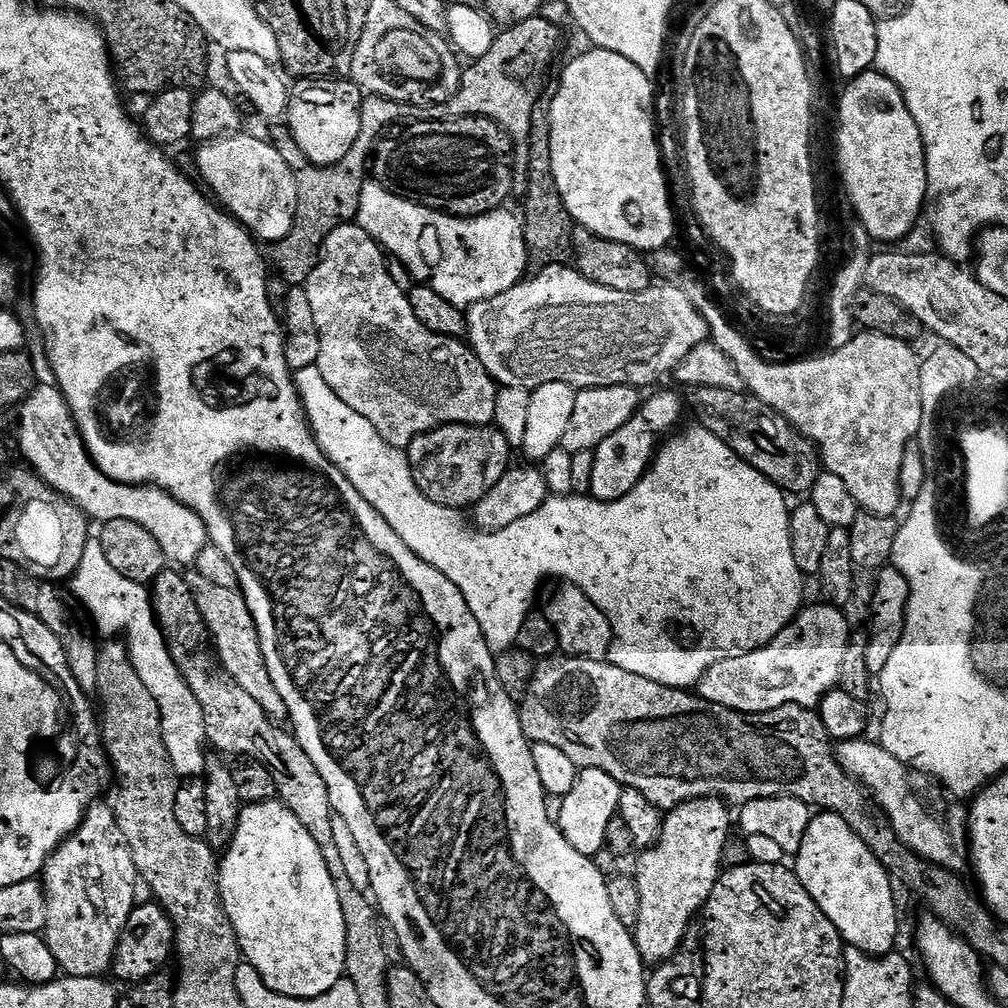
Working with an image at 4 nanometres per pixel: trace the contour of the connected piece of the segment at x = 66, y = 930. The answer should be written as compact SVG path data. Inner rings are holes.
M93 802L88 805L82 823L45 864L42 883L46 894L46 926L42 935L54 954L59 971L70 976L103 977L111 969L122 930L133 908L138 904L138 873L134 858L130 854L130 846L122 834L120 821L117 820L115 807L111 803Z

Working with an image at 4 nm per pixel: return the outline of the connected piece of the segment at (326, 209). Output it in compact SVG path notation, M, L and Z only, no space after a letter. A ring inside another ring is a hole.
M364 142L352 145L350 154L337 164L317 166L307 162L295 169L298 186L296 203L296 224L285 240L279 241L280 268L284 272L296 272L300 278L307 278L312 267L320 259L324 240L338 226L355 221L360 215L360 191L364 189L365 177L360 177L360 159L368 152Z

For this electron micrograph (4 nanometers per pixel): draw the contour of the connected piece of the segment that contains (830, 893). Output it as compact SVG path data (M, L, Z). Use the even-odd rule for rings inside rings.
M824 810L813 815L802 838L800 851L794 857L794 871L802 886L806 886L810 898L818 902L822 914L826 914L826 918L834 922L847 947L862 950L867 956L884 956L897 947L896 935L900 932L900 916L896 913L896 896L892 893L894 881L882 866L882 862L874 858L870 846L862 842L862 838L838 813Z

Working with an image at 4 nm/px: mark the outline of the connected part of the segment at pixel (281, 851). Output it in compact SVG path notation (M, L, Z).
M277 798L274 800L264 800L261 804L250 804L241 807L240 821L236 827L236 832L232 835L232 840L228 847L223 849L220 866L220 897L224 903L226 914L236 931L236 937L240 943L240 950L243 959L258 970L262 982L270 986L283 996L290 998L318 998L326 994L345 975L344 963L346 962L346 918L342 918L342 902L338 902L338 890L334 886L334 878L326 866L326 858L322 858L322 850L314 838L310 838L310 830L302 826L302 822L288 809L284 801Z

